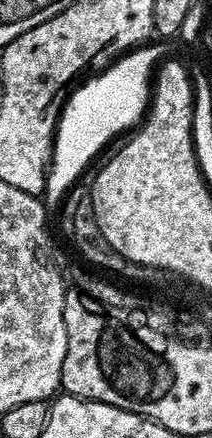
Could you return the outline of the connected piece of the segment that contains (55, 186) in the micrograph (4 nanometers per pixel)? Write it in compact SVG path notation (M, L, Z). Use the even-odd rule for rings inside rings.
M149 45L123 54L101 73L95 74L71 92L64 107L60 130L55 132L51 164L42 196L47 212L54 212L57 205L63 202L67 191L72 187L70 185L78 177L81 178L86 166L98 156L111 138L129 130L130 125L136 125L141 120L150 95L148 75L153 74L154 63L164 53L162 46Z

